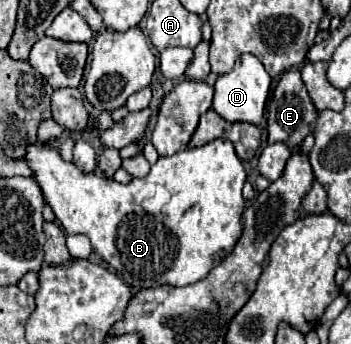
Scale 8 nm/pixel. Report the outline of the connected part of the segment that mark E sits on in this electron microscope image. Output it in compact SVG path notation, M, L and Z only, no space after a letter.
M287 70L281 80L275 86L273 98L269 100L269 108L267 108L267 128L269 128L269 144L273 142L285 142L291 150L297 148L307 134L311 134L311 130L315 128L315 118L317 118L317 110L303 86L301 74L299 70Z

